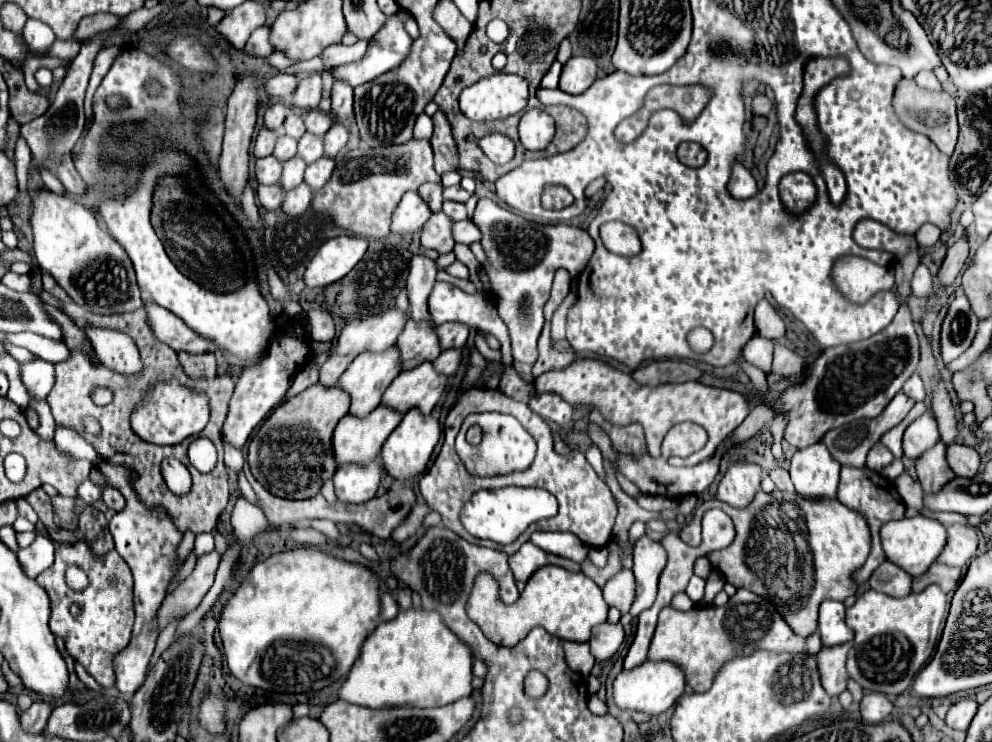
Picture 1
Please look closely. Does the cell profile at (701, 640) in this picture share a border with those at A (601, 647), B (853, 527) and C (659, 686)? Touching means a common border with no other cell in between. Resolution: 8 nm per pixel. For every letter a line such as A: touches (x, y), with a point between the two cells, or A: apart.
A: apart
B: touches (775, 610)
C: touches (673, 662)

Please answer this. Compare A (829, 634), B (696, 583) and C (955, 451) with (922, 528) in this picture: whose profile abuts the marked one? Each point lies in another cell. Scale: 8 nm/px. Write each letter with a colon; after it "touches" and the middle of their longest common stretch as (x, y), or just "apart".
A: apart
B: apart
C: apart

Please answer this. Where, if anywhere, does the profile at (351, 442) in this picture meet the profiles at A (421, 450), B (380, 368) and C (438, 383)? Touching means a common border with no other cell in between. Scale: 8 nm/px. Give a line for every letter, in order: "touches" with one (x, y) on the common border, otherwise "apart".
A: touches (389, 435)
B: touches (364, 416)
C: touches (391, 409)

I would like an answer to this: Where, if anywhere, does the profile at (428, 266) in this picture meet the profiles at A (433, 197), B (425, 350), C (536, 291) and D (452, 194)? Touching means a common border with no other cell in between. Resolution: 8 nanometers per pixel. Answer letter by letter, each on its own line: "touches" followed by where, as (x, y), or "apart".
A: apart
B: touches (417, 322)
C: apart
D: apart

